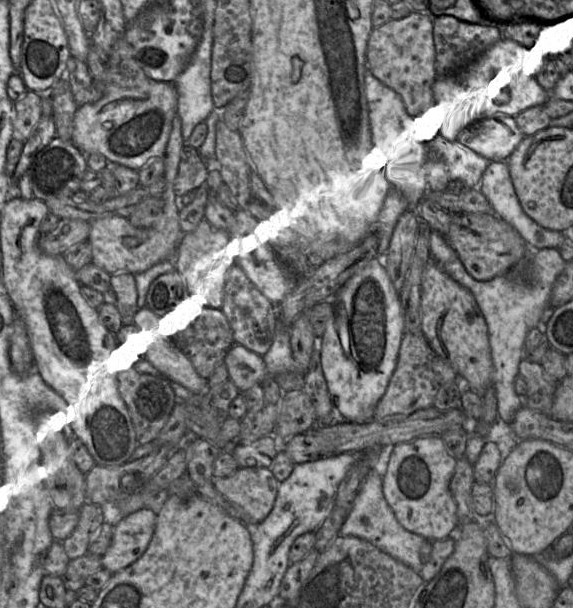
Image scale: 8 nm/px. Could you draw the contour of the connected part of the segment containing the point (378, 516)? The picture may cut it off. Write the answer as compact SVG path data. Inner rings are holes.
M372 468L363 480L359 491L350 507L349 514L343 523L340 534L355 536L370 542L381 551L407 565L417 573L421 573L423 563L420 549L427 541L424 537L406 530L397 520L383 494L383 478Z

